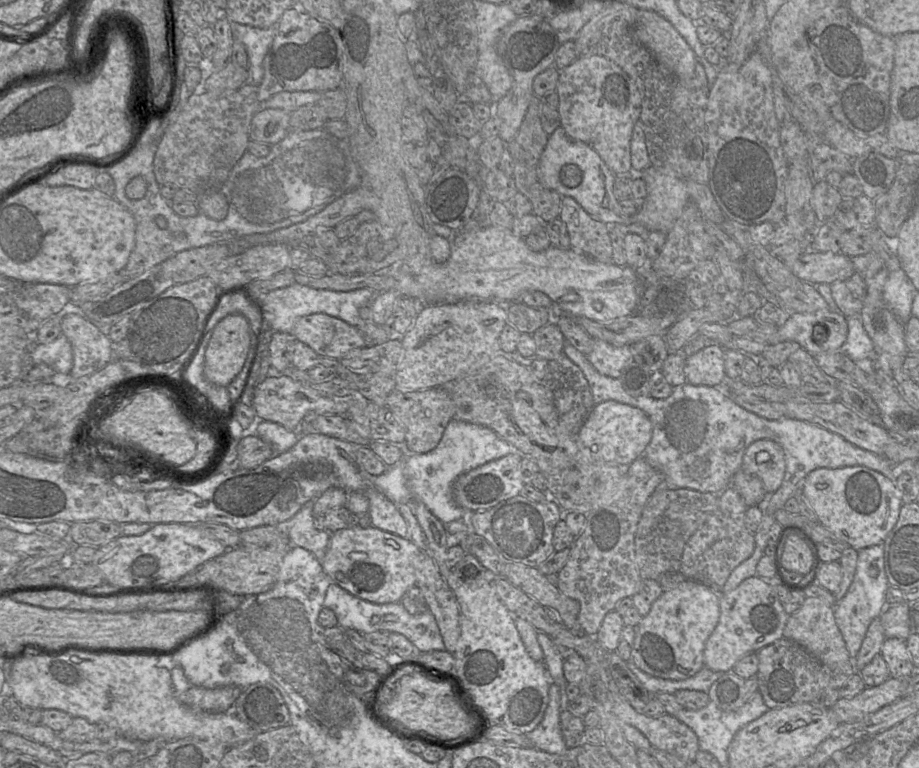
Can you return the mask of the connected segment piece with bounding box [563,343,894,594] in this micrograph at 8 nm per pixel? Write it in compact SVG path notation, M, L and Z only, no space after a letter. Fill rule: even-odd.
M565 343L563 353L582 370L595 404L613 400L639 408L649 417L652 439L643 456L654 469L663 474L668 489L686 488L701 493L721 494L730 486L733 475L742 468L743 455L751 443L768 439L783 448L786 470L782 484L774 493L766 493L764 501L757 505L763 510L763 517L754 533L754 552L731 572L719 594L735 589L742 581L756 575L756 566L768 545L768 532L776 522L774 513L784 509L785 503L791 497L801 498L803 479L811 471L817 468L864 466L892 477L894 465L883 456L861 449L838 434L805 421L789 417L767 420L735 404L720 387L695 386L686 382L673 387L672 394L666 399L634 397L626 392L619 378L599 373L587 356L570 343Z

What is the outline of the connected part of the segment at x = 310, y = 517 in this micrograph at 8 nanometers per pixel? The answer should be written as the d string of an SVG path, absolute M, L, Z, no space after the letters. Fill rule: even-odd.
M314 501L306 502L291 519L277 526L282 527L287 533L291 547L304 548L321 561L328 547L331 533L314 527Z

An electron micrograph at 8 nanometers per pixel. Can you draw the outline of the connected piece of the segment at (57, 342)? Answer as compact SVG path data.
M63 334L49 344L33 345L29 357L36 363L47 364L58 374L67 375L73 367L72 347Z

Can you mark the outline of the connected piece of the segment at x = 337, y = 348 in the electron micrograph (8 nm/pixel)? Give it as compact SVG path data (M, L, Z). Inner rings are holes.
M324 313L299 318L292 334L297 341L308 345L319 356L339 361L352 351L368 345L357 327Z

